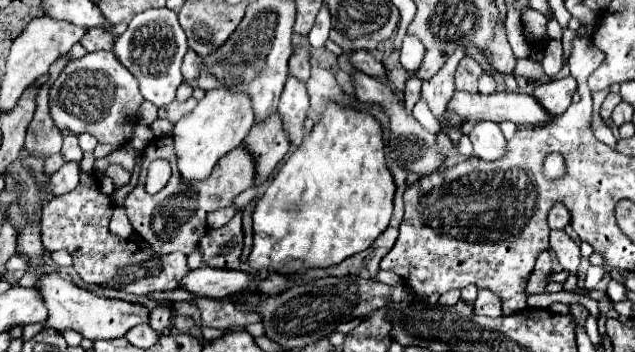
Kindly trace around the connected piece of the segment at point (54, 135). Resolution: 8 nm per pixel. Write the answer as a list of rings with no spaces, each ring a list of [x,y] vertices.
[[[69,55],[59,57],[49,69],[49,79],[39,87],[37,109],[35,109],[33,121],[27,127],[27,137],[25,137],[25,149],[37,157],[49,157],[61,151],[63,133],[61,129],[55,129],[55,123],[51,121],[51,115],[49,115],[49,89],[55,77],[59,77],[59,73],[69,61],[71,61]]]

